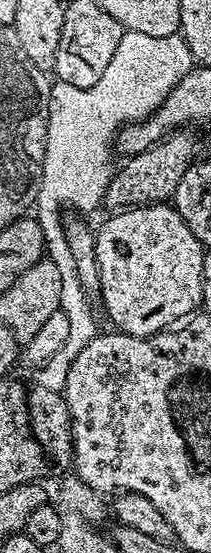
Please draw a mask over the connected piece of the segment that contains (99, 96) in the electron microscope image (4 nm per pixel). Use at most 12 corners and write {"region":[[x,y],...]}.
{"region":[[122,32],[86,89],[54,84],[45,213],[102,204],[109,149],[195,62],[180,35]]}

